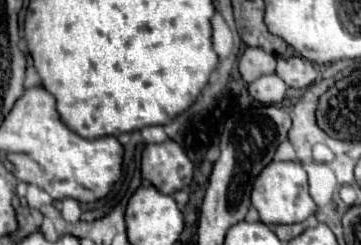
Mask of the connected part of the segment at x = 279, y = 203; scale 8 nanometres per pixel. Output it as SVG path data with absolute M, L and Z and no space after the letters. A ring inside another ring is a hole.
M270 162L254 182L252 206L264 224L296 224L316 212L316 202L308 194L306 170L300 162Z

